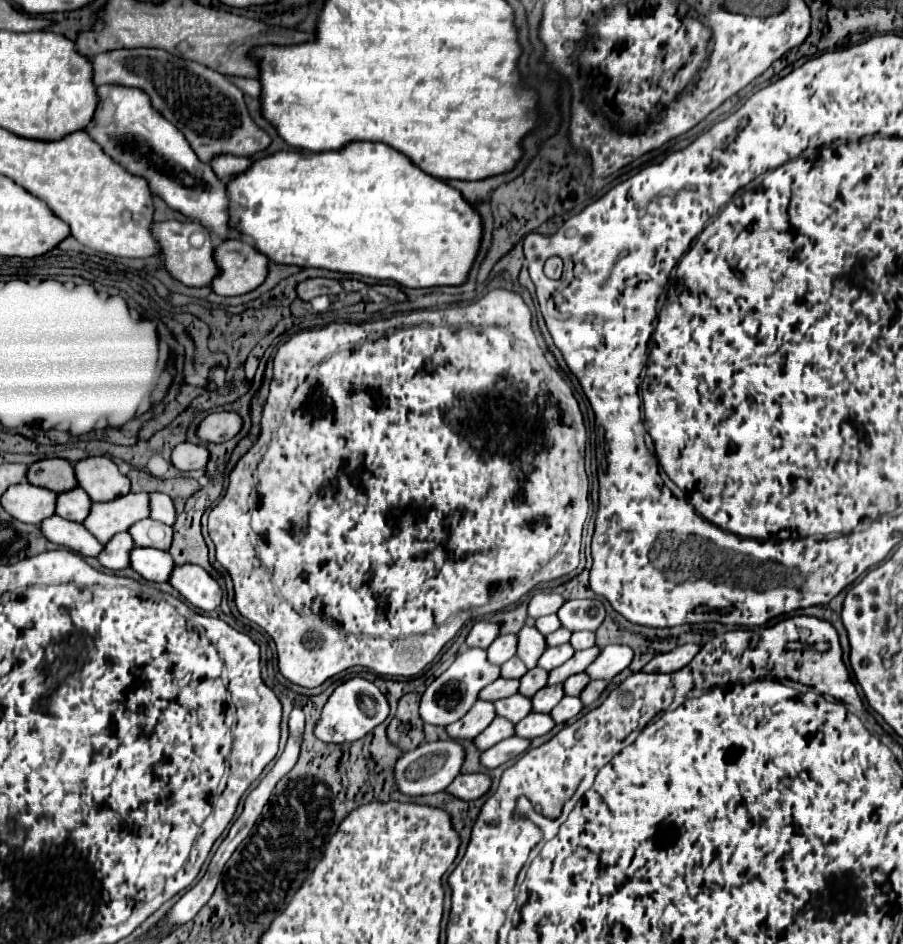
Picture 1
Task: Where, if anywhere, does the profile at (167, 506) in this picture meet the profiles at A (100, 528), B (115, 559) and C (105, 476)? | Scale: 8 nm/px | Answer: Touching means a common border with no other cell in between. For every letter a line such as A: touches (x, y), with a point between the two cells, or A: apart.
A: touches (148, 505)
B: apart
C: apart

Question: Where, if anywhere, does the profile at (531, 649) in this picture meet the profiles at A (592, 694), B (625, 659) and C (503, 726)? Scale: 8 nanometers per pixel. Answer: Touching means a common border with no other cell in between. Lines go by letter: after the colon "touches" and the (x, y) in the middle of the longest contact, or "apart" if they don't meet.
A: apart
B: apart
C: apart

